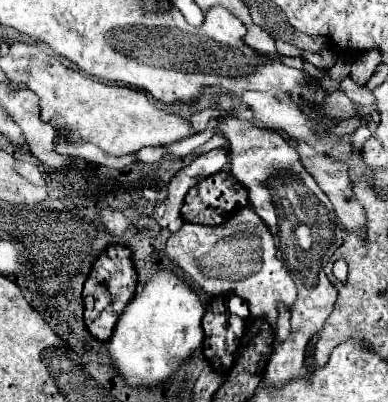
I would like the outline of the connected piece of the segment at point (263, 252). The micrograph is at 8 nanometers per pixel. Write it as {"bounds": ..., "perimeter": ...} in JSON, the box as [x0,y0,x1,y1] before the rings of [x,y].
{"bounds":[166,207,298,327],"perimeter":[[[242,207],[218,227],[184,223],[180,231],[172,233],[166,241],[166,257],[176,263],[208,299],[226,293],[244,299],[250,309],[250,321],[266,319],[270,327],[276,327],[278,305],[284,303],[292,309],[298,297],[288,269],[276,259],[274,235],[252,207]]]}

